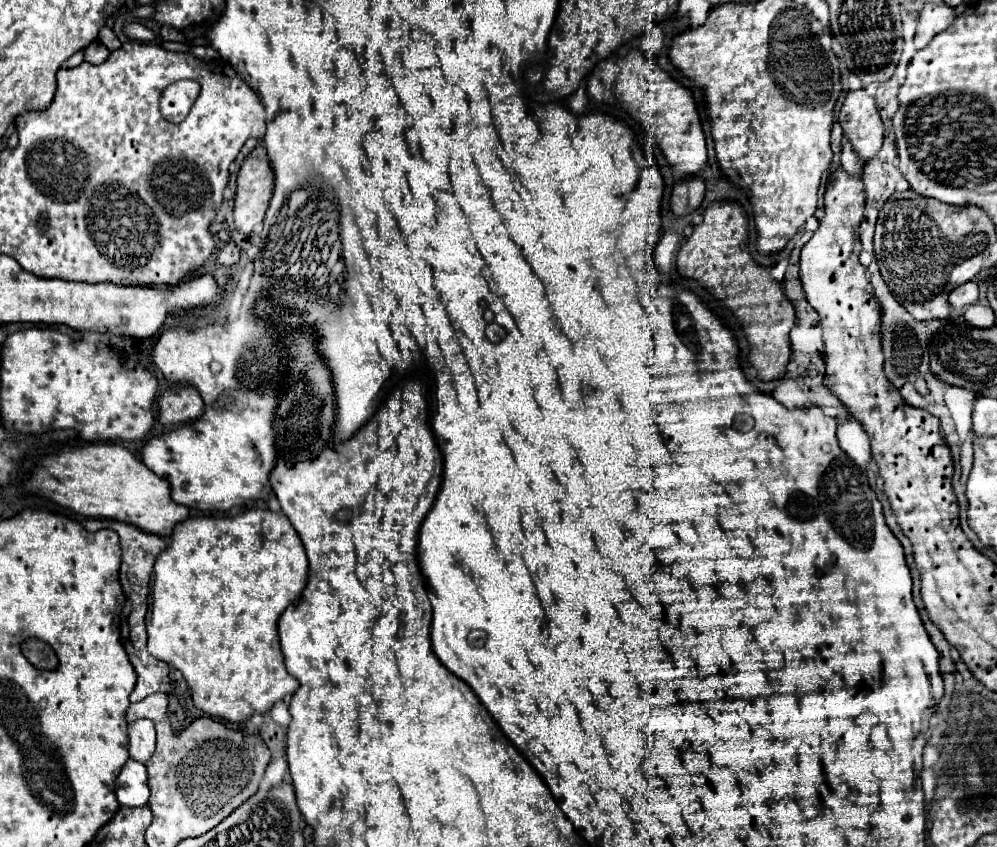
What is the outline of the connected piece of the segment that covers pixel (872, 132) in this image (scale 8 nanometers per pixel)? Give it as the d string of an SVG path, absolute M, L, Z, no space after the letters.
M866 90L848 92L838 122L860 158L874 158L882 148L882 120L872 96Z

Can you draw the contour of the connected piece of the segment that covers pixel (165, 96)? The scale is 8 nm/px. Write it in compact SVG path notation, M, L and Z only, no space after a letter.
M178 80L160 96L160 112L170 122L182 122L198 98L200 84L196 80Z

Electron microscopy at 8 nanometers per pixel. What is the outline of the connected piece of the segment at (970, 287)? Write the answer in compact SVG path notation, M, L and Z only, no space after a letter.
M970 280L970 282L954 288L950 292L950 298L948 300L950 300L952 308L960 310L960 308L966 308L970 304L976 304L978 302L978 294L980 294L980 284L976 280Z

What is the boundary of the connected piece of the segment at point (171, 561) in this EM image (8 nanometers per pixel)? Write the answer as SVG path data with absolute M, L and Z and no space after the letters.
M248 510L232 518L188 518L176 524L172 544L154 564L152 608L146 622L148 652L182 672L194 706L204 714L234 724L254 714L266 714L276 702L298 690L298 680L284 666L278 618L302 594L306 578L308 560L304 546L284 514Z

